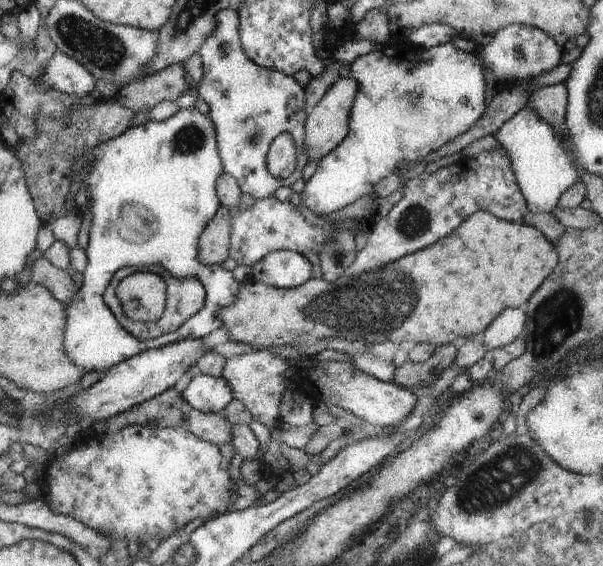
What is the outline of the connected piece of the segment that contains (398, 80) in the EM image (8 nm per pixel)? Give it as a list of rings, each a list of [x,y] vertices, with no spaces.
[[[452,43],[426,49],[424,54],[419,53],[417,59],[412,61],[393,48],[370,52],[357,58],[347,73],[352,80],[358,82],[359,88],[350,110],[348,134],[341,144],[319,160],[314,174],[307,180],[300,194],[301,206],[327,218],[330,213],[364,196],[376,197],[376,193],[372,192],[374,184],[397,173],[399,163],[424,160],[456,136],[466,134],[484,111],[482,65],[477,51],[466,53],[456,49]]]

